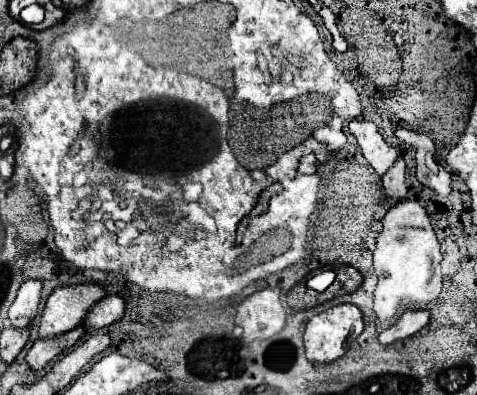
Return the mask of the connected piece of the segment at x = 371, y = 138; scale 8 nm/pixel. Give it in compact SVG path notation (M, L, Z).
M354 119L348 125L348 129L360 143L362 155L366 157L366 161L372 165L372 169L378 175L384 175L394 165L394 161L400 157L400 151L384 141L384 137L380 135L380 131L374 123Z

